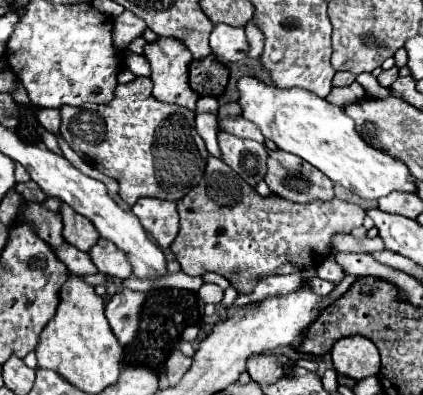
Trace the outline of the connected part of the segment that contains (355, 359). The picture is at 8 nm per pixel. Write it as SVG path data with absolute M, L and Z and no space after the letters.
M349 335L339 339L331 349L331 357L335 371L353 379L377 375L381 369L375 343L363 335Z

